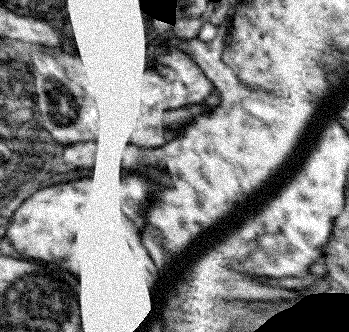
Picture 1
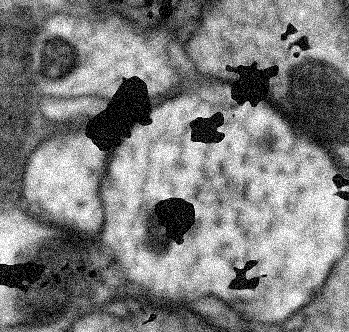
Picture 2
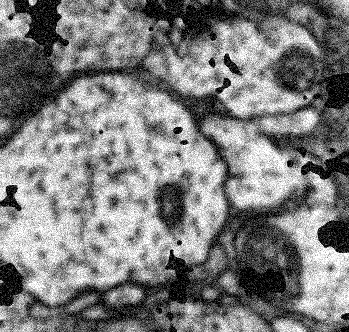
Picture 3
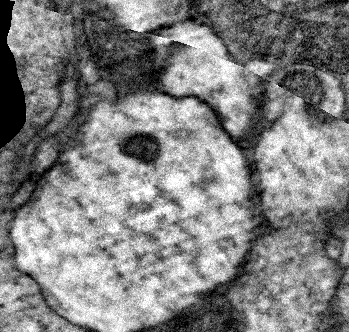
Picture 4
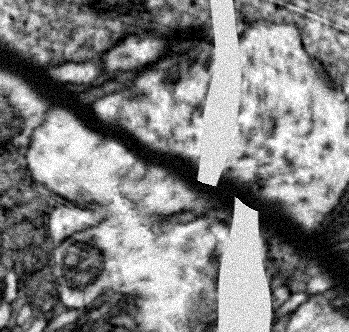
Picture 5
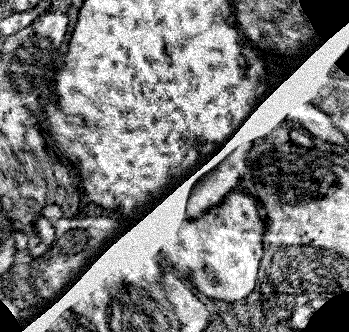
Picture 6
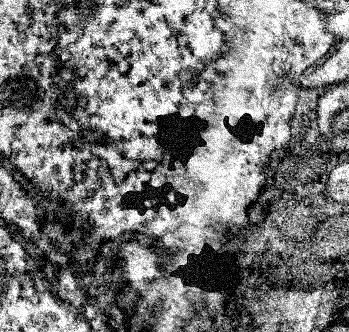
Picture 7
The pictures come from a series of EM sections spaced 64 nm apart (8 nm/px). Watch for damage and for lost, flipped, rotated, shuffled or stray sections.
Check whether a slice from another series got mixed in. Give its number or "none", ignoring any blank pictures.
7

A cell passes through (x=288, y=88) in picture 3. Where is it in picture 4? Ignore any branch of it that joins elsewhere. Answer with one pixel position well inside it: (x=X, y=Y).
(x=308, y=161)

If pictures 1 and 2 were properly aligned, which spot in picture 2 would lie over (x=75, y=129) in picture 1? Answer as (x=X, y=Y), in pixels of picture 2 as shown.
(x=61, y=86)

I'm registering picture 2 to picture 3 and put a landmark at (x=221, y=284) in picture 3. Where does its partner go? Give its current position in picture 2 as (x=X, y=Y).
(x=114, y=294)

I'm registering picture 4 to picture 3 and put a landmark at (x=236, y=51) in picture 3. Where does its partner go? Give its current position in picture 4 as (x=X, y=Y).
(x=324, y=160)

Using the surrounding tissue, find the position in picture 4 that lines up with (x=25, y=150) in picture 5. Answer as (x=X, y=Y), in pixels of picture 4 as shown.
(x=197, y=25)

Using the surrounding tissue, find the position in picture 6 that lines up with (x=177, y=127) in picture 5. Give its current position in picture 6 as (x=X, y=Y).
(x=219, y=93)

